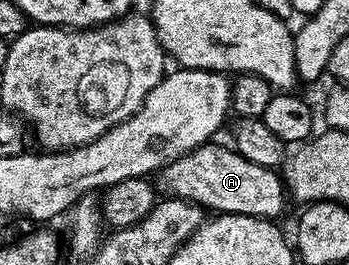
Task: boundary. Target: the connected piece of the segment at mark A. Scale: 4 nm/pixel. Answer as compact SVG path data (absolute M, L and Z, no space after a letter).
M214 141L206 143L162 168L156 179L157 186L161 190L163 187L167 196L188 199L210 213L251 215L277 220L277 215L288 204L283 176L277 170L264 165L252 165L252 161L248 161L229 146L217 147L216 144Z

